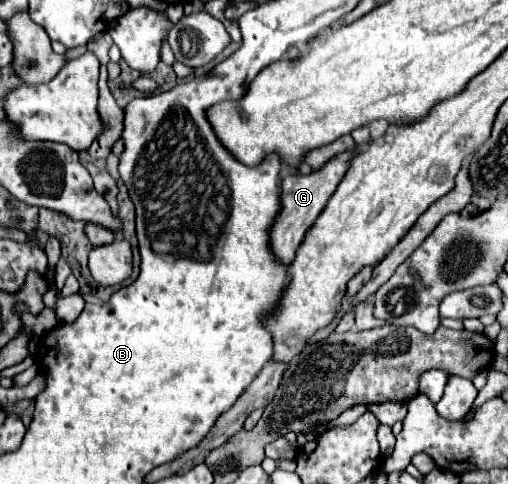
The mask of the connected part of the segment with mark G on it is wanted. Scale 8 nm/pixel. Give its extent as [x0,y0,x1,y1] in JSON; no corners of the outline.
[270,149,356,263]

